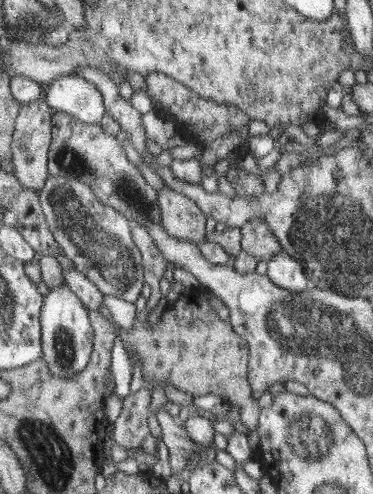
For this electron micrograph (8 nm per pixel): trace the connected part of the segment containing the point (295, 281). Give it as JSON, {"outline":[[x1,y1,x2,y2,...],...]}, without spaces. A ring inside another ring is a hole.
{"outline":[[285,251,273,255,266,265,267,277,281,289,299,293,310,287,309,281,303,275,302,267]]}

